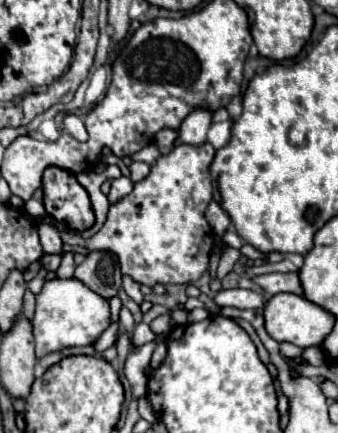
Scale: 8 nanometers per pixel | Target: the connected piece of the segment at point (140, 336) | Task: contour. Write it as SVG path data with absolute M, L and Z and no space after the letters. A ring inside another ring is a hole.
M137 323L137 325L135 325L133 337L131 337L131 345L133 345L133 347L141 347L141 345L145 345L145 343L151 343L153 339L157 339L157 337L153 335L153 331L149 329L147 323Z

